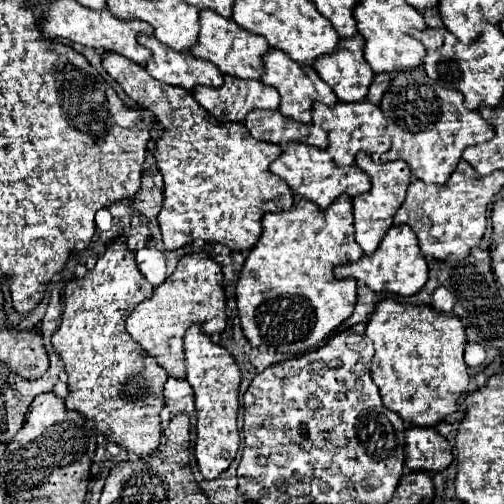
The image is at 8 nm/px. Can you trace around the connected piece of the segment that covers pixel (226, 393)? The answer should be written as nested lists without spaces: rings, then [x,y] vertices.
[[[194,324],[184,336],[184,352],[186,352],[186,380],[194,388],[196,398],[196,416],[198,416],[198,436],[196,436],[196,460],[200,472],[206,480],[214,480],[220,476],[230,462],[236,458],[240,436],[238,436],[238,388],[242,382],[242,372],[230,352],[220,344],[214,344],[204,332],[200,324]]]

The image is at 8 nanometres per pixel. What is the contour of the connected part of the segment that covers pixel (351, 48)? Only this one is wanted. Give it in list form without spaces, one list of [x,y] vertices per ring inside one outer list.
[[[362,34],[342,38],[332,54],[320,56],[312,66],[320,78],[336,92],[340,102],[364,100],[374,78],[370,64],[364,60]]]

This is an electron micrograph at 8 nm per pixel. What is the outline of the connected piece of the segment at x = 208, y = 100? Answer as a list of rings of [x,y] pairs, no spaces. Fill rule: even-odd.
[[[224,76],[220,88],[198,86],[192,94],[210,116],[222,122],[242,122],[250,110],[276,110],[280,102],[276,88],[266,86],[260,80],[238,80],[232,76]]]

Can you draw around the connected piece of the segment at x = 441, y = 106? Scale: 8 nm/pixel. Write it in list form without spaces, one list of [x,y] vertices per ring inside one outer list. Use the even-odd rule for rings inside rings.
[[[422,68],[398,72],[384,92],[380,108],[390,128],[392,148],[386,154],[374,154],[374,162],[404,160],[410,166],[412,176],[428,184],[446,184],[464,148],[484,144],[494,136],[494,128],[480,116],[480,112],[464,106],[458,90],[434,84]]]

